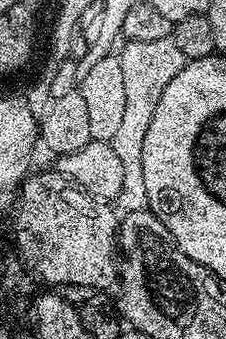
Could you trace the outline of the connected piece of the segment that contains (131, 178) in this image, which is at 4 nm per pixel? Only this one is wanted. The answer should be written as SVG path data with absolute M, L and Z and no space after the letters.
M174 36L146 43L127 41L124 46L123 53L118 54L118 59L125 83L125 111L117 135L113 135L110 142L113 151L117 151L117 160L121 162L122 168L121 191L117 198L117 205L123 213L132 213L147 208L145 170L141 163L141 150L145 147L149 122L153 119L153 111L157 111L157 103L161 103L161 94L165 92L165 87L169 87L177 71L183 69L185 58L177 47Z

